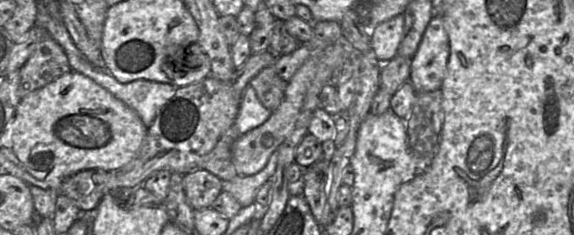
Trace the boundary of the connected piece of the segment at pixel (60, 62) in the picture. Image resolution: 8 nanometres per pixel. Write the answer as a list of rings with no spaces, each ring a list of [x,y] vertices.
[[[47,33],[20,68],[20,98],[72,71],[63,48]]]

